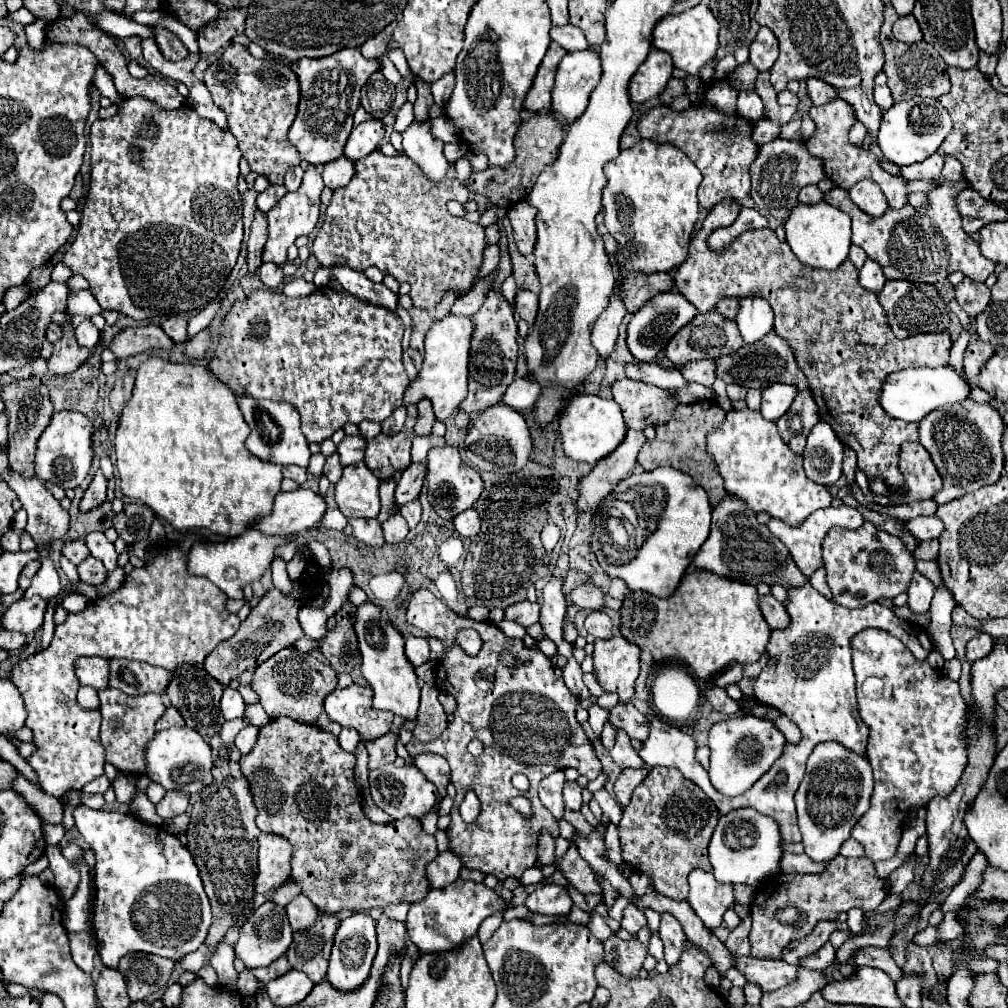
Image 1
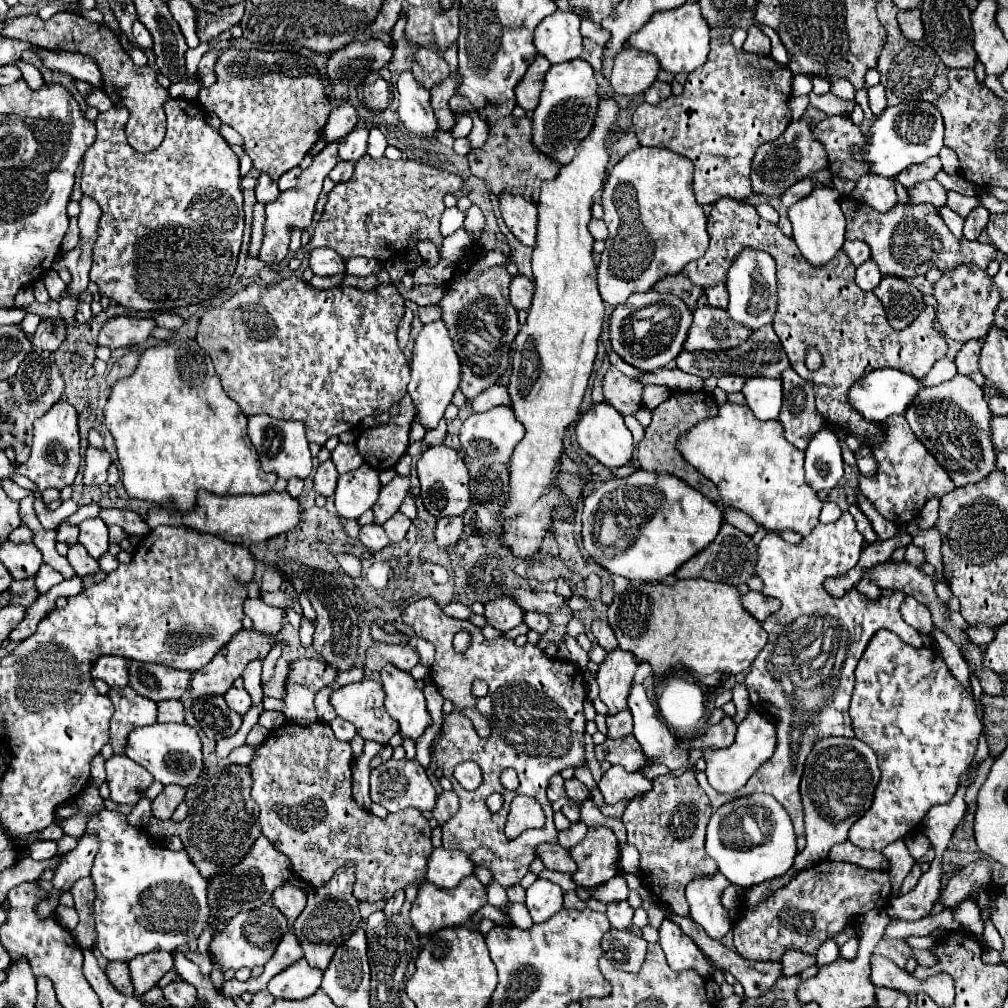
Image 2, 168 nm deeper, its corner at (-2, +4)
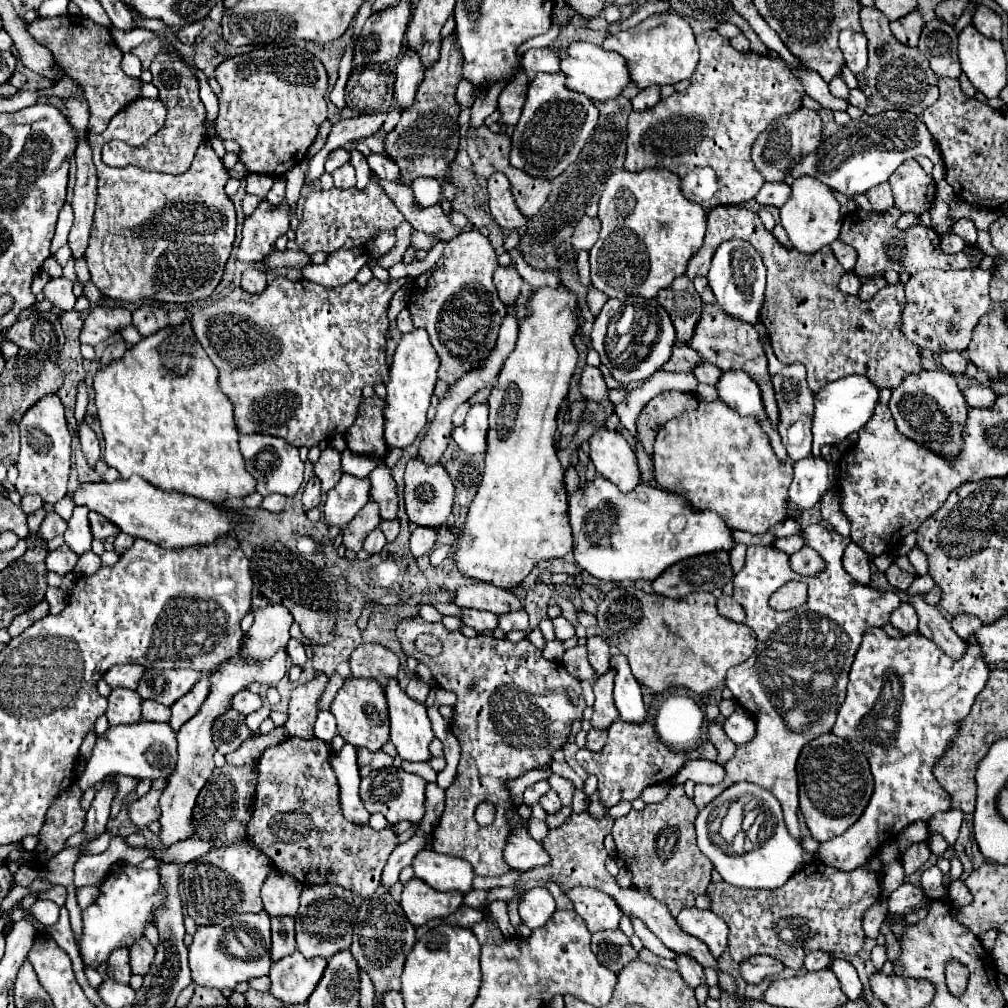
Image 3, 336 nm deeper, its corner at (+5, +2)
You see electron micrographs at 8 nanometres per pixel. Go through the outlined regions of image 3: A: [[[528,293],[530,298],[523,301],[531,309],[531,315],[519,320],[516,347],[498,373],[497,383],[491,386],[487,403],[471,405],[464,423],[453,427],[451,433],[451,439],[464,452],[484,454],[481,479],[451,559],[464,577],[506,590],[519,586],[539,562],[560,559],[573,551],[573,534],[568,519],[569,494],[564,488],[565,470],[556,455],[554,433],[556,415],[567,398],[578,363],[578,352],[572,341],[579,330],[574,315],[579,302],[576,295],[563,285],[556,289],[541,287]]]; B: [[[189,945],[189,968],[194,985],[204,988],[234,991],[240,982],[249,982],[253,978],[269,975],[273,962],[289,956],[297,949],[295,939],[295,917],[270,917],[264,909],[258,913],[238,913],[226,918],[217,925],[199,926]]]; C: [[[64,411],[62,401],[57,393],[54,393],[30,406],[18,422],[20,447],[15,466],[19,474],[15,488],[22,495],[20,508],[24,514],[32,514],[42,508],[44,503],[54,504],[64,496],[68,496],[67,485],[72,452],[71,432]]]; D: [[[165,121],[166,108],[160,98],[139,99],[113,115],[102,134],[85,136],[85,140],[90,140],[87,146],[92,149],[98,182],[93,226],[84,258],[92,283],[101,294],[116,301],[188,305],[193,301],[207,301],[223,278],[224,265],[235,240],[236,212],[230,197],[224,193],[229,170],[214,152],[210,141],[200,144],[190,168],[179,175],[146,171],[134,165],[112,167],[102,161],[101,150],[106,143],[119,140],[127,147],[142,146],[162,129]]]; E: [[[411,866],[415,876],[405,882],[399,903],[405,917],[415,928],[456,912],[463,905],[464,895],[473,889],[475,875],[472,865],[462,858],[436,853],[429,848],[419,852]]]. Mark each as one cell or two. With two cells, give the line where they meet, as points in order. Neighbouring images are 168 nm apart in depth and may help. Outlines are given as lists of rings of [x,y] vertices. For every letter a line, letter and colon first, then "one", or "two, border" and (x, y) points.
A: two, border (487, 403), (488, 414), (484, 453)
B: two, border (271, 917), (270, 952), (273, 961)
C: two, border (22, 496), (36, 493), (44, 502)
D: one
E: two, border (415, 875), (440, 891), (454, 890), (459, 891), (463, 895)

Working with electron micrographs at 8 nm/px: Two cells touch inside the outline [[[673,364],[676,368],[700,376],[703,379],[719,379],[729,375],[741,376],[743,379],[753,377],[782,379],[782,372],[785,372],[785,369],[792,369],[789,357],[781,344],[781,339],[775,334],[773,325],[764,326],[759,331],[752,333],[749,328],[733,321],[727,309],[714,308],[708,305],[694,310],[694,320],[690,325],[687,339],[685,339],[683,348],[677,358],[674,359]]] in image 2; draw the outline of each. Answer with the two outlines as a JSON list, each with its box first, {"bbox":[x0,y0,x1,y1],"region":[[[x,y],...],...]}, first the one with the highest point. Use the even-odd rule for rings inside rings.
[{"bbox":[682,306,752,352],"region":[[[701,306],[694,310],[694,320],[682,349],[687,352],[729,350],[750,338],[751,333],[752,330],[733,321],[727,309]]]},{"bbox":[673,325,792,379],"region":[[[773,325],[764,326],[759,331],[751,333],[750,338],[729,350],[687,352],[681,349],[673,364],[676,368],[703,379],[719,379],[729,375],[741,376],[743,379],[753,377],[782,379],[782,372],[785,372],[785,369],[792,369],[789,357],[781,344],[781,339],[775,334]]]}]

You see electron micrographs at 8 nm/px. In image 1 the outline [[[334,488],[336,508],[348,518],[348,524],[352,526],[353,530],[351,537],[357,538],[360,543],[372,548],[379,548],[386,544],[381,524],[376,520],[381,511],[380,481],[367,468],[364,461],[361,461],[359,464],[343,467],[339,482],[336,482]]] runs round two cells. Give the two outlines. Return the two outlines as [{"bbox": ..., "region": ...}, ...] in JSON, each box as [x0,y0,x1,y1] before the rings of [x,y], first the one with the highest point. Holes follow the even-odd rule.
[{"bbox":[334,461,381,519],"region":[[[364,461],[343,467],[334,488],[336,508],[346,518],[377,519],[381,511],[380,481]]]},{"bbox":[348,518,385,548],"region":[[[351,518],[348,519],[349,526],[352,526],[351,537],[357,538],[360,543],[368,547],[379,548],[385,543],[381,524],[376,519]]]}]

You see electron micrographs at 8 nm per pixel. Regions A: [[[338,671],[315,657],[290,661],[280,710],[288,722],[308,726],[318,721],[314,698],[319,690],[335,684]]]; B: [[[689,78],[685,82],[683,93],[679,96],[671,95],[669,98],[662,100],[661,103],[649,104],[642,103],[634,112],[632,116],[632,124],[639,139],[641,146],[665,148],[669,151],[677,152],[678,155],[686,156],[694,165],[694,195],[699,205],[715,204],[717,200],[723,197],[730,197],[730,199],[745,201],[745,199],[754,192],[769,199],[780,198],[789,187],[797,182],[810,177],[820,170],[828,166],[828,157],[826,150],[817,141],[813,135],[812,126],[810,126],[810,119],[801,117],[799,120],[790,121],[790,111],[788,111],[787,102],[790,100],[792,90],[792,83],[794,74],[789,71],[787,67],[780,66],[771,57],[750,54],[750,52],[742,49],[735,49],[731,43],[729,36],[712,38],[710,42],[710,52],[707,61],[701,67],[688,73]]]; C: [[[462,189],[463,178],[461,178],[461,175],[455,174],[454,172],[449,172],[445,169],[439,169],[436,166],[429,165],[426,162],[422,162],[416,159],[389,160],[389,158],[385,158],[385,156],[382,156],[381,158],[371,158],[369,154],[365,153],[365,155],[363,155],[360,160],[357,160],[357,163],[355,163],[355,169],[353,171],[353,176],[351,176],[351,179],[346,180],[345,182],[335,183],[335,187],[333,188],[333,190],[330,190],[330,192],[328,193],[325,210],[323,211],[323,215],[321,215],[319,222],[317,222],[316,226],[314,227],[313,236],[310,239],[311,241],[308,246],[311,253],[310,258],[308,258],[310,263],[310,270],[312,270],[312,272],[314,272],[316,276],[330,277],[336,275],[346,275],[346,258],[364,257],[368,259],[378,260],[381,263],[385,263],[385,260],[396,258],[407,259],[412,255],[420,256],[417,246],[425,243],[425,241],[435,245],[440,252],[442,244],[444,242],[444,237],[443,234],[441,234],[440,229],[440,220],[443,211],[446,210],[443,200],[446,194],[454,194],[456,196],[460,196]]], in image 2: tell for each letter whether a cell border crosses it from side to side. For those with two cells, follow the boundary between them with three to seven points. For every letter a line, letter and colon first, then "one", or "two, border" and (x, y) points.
A: one
B: two, border (790, 121), (775, 139), (763, 143), (754, 152), (749, 172), (752, 191)
C: two, border (309, 250), (326, 246), (344, 259)

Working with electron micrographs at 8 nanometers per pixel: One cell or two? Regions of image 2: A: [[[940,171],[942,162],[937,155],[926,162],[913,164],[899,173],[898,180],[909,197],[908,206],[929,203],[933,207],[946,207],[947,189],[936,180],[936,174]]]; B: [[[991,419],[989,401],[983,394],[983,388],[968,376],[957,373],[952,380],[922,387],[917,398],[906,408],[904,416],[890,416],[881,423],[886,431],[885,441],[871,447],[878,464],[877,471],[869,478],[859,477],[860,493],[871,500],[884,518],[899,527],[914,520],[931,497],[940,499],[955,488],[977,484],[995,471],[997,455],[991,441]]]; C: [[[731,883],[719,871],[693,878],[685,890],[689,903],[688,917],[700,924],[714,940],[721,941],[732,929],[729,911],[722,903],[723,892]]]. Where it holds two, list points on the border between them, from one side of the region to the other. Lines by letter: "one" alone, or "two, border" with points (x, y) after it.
A: two, border (935, 179), (921, 180), (905, 189)
B: two, border (904, 415), (912, 433), (948, 474), (955, 487)
C: one

